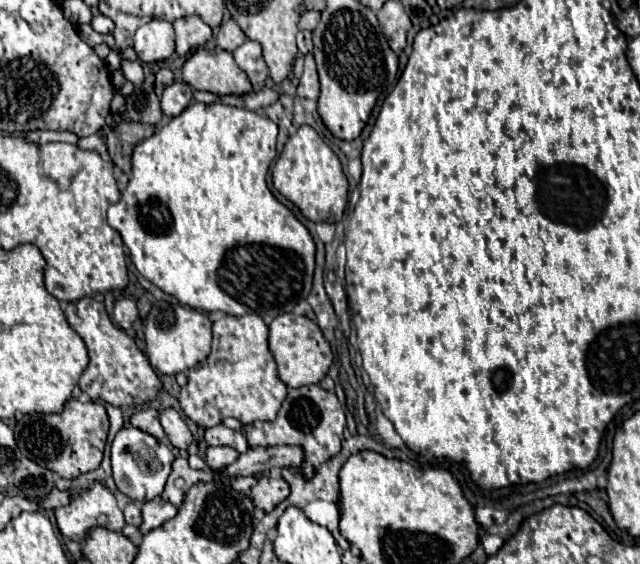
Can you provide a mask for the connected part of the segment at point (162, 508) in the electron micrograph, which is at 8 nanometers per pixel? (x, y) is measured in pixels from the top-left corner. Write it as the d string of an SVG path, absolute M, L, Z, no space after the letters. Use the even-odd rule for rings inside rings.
M158 498L158 500L150 500L150 502L144 502L140 506L142 510L142 524L138 526L138 530L142 534L158 528L160 524L164 524L166 520L174 518L176 516L176 506L172 506L170 502Z

